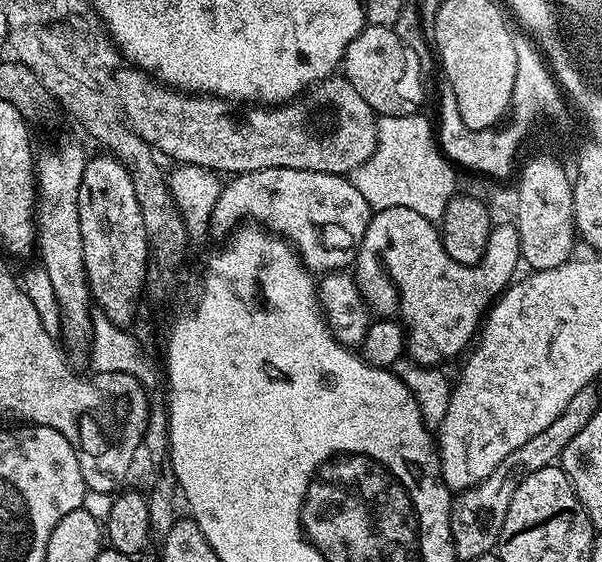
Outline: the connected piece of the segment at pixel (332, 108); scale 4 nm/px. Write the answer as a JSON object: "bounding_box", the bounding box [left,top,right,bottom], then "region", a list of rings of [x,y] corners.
{"bounding_box":[112,64,378,176],"region":[[[130,64],[123,65],[114,74],[112,89],[126,123],[159,155],[167,154],[175,158],[175,163],[202,166],[222,176],[247,174],[264,168],[296,168],[350,176],[378,147],[378,118],[345,76],[323,78],[301,96],[291,98],[285,104],[255,105],[247,109],[250,111],[246,119],[237,118],[230,111],[231,103],[227,99],[175,90],[165,82],[158,81],[153,74]]]}

